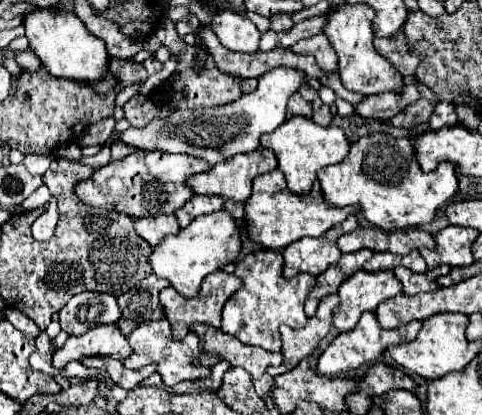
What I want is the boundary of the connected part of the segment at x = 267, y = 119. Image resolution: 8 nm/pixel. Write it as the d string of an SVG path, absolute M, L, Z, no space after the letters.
M277 67L259 77L257 91L249 95L241 95L239 99L227 105L219 105L215 109L175 109L171 117L163 117L163 121L151 121L151 125L143 129L129 127L121 135L121 141L143 151L187 153L191 157L207 161L209 165L215 165L239 153L251 153L259 149L259 137L275 131L285 121L287 101L303 83L303 71Z

